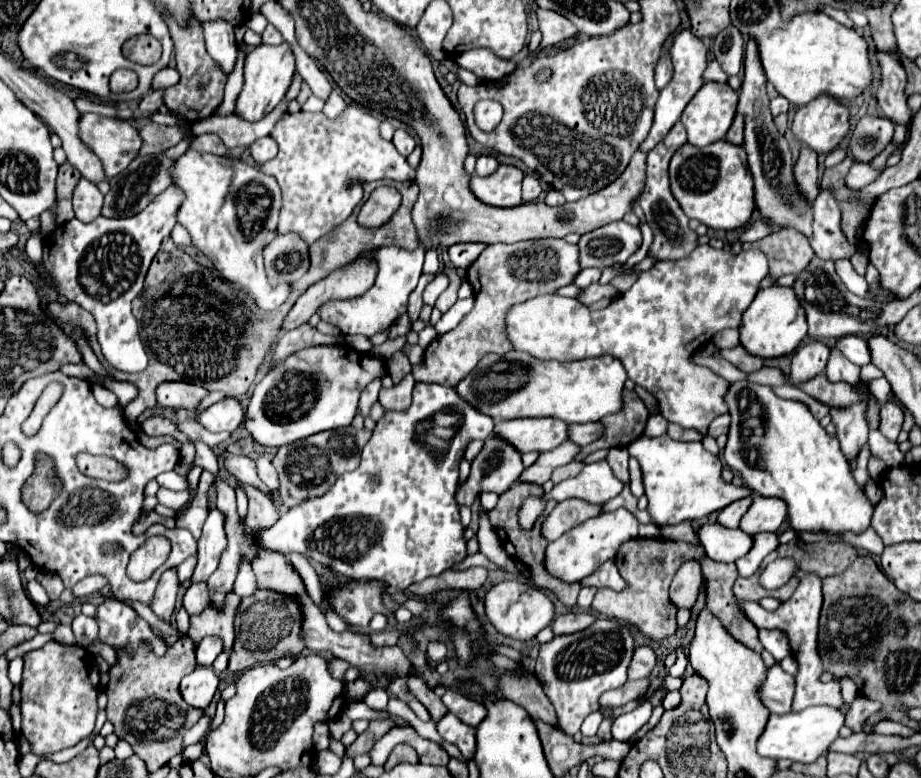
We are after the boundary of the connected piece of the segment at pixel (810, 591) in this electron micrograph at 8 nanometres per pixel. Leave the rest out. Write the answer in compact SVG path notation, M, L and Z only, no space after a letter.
M802 572L796 592L786 602L782 602L780 608L776 608L774 612L760 608L757 602L740 602L744 614L758 626L758 629L776 629L788 634L790 646L794 650L794 658L798 662L796 696L794 696L794 704L792 704L792 710L796 710L796 712L800 712L808 706L834 706L834 708L838 708L844 704L838 684L822 684L820 682L822 664L820 664L820 654L818 654L818 644L816 644L816 640L818 640L818 616L820 616L820 608L822 608L820 584L822 584L822 580L816 574Z

